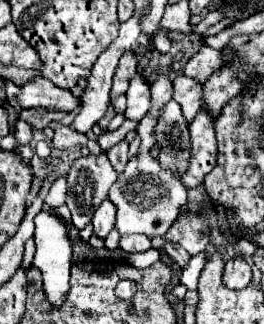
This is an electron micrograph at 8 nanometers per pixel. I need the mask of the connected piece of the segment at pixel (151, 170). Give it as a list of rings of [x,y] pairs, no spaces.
[[[161,73],[155,81],[153,81],[153,105],[147,113],[147,121],[151,121],[151,125],[138,125],[137,134],[141,138],[139,153],[129,159],[125,171],[119,175],[119,179],[115,181],[115,185],[109,189],[109,199],[115,203],[117,207],[117,229],[121,235],[131,235],[131,233],[145,233],[149,237],[153,235],[165,235],[167,229],[171,227],[171,223],[177,219],[179,215],[179,207],[185,206],[187,203],[187,188],[179,177],[175,177],[175,173],[161,169],[161,165],[157,163],[157,159],[153,159],[149,152],[155,144],[155,121],[163,109],[163,105],[173,97],[173,81],[167,73]]]

